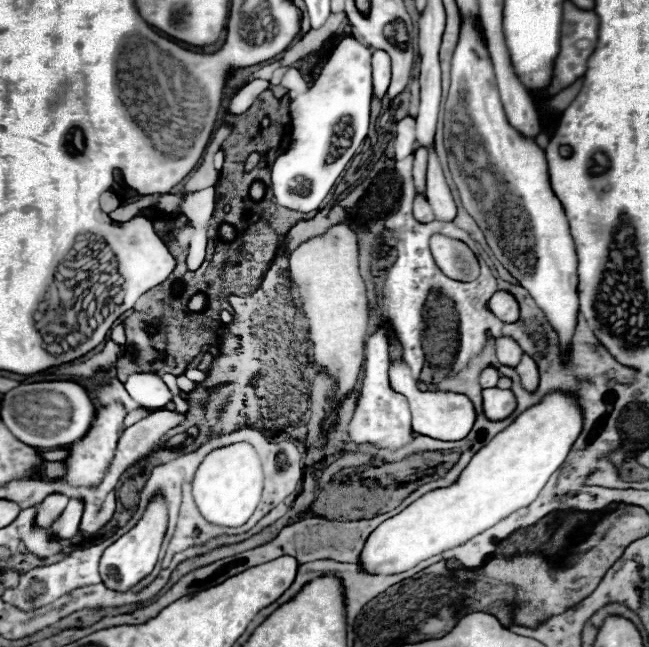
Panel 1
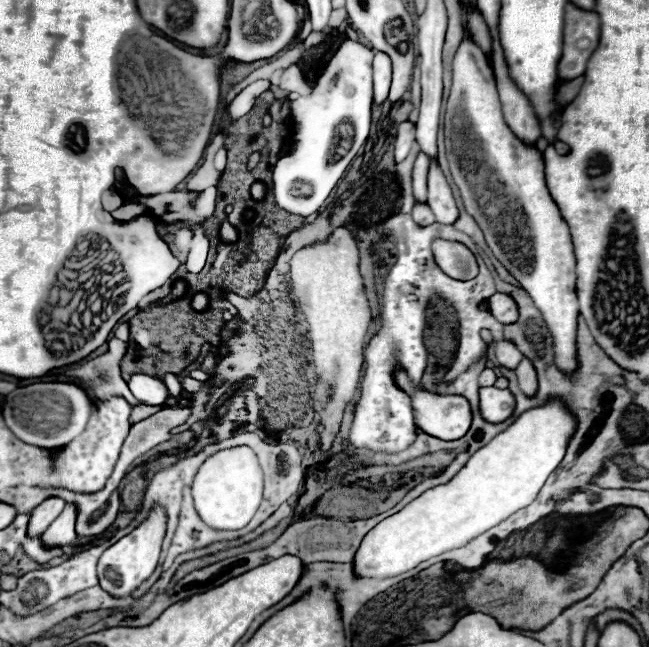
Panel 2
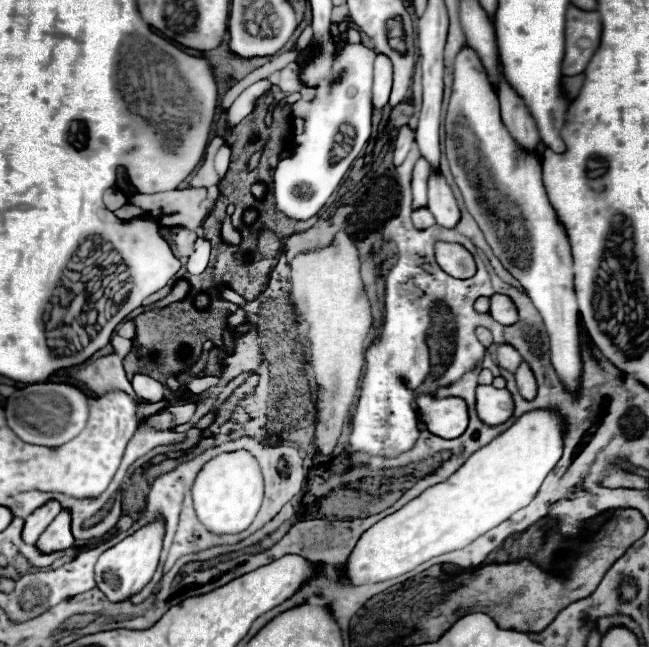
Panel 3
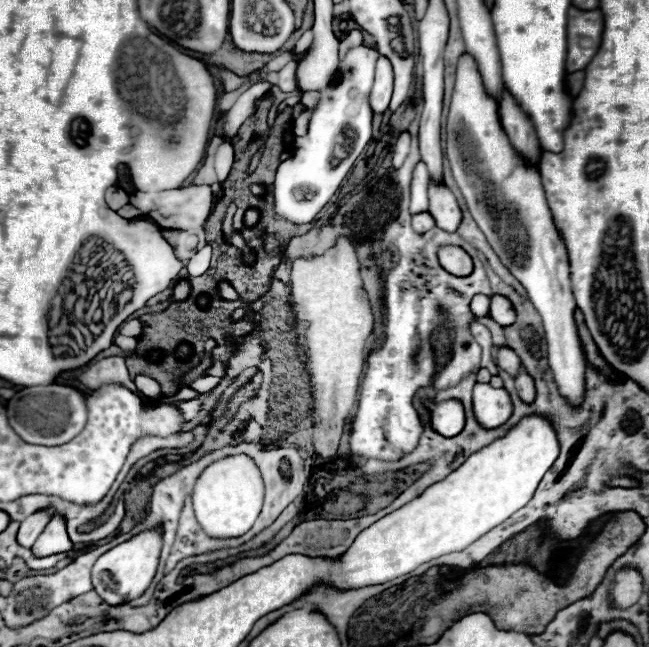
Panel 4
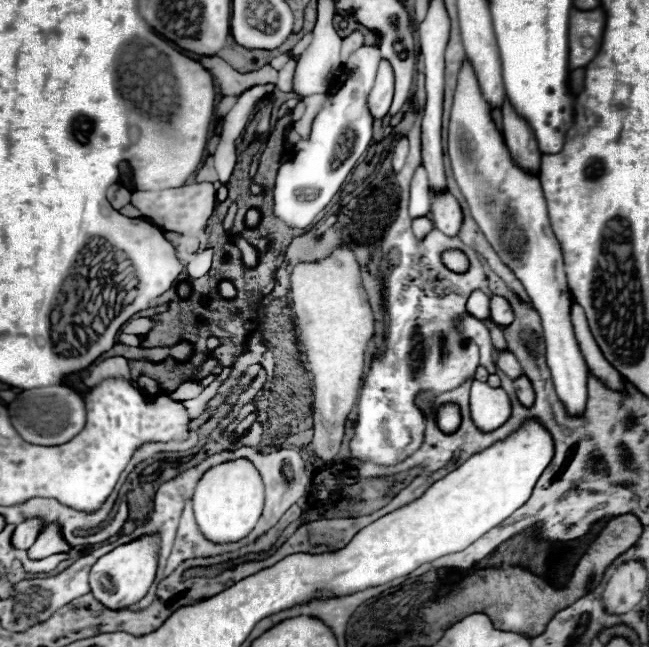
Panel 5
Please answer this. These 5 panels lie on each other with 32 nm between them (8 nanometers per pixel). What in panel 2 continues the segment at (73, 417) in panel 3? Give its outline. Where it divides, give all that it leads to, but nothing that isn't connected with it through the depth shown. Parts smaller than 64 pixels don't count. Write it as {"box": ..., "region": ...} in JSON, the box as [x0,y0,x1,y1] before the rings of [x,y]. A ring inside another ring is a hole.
{"box":[2,382,92,448],"region":[[[38,382],[28,386],[18,386],[10,394],[4,396],[2,416],[6,426],[26,444],[34,444],[40,448],[60,448],[80,436],[88,424],[92,414],[92,404],[88,394],[76,386],[66,382]]]}

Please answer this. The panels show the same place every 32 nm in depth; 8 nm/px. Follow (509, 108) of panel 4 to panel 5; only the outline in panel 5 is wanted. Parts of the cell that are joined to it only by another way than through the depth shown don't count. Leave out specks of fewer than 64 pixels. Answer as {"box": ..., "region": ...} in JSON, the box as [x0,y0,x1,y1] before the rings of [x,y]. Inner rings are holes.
{"box":[500,96,542,172],"region":[[[508,96],[504,98],[504,104],[502,104],[500,112],[502,112],[504,136],[508,140],[508,148],[510,148],[512,156],[516,158],[516,162],[524,170],[540,172],[540,156],[542,154],[538,150],[536,136],[534,136],[530,124],[516,112],[516,108],[508,100]]]}

